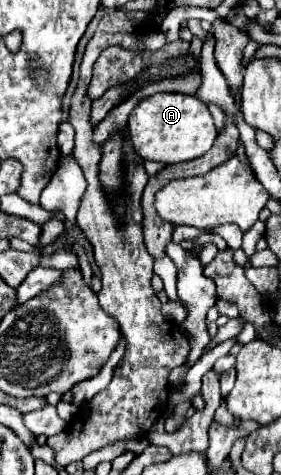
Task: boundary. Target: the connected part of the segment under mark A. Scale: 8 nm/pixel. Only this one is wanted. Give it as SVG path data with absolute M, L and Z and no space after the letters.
M156 93L142 99L130 113L128 131L134 151L144 161L162 161L166 165L202 157L218 135L208 105L198 97L184 93Z

